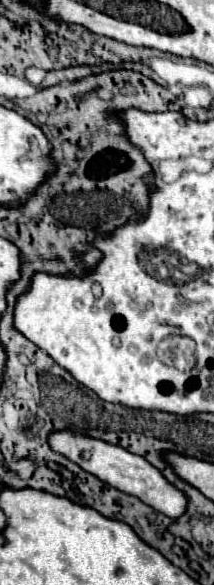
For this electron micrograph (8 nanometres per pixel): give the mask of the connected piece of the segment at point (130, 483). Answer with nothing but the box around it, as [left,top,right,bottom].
[48,429,186,517]

